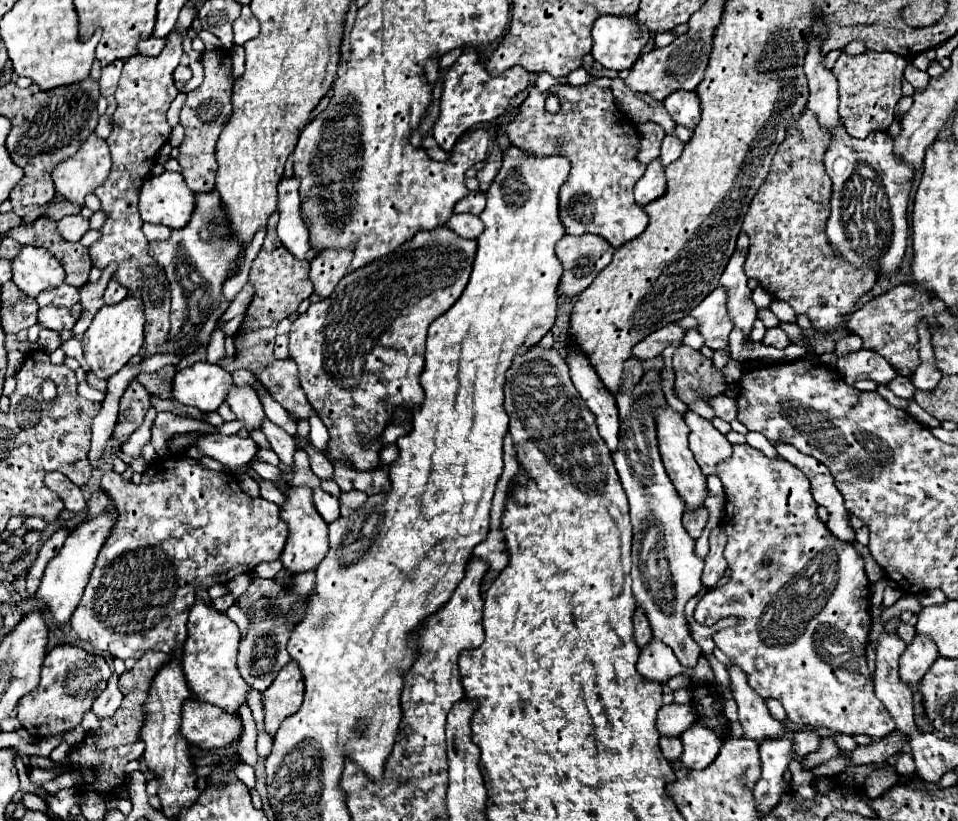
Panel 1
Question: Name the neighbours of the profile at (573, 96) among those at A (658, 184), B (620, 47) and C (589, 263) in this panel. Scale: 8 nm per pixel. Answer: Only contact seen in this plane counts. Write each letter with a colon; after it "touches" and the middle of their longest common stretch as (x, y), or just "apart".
A: touches (634, 186)
B: apart
C: touches (596, 235)

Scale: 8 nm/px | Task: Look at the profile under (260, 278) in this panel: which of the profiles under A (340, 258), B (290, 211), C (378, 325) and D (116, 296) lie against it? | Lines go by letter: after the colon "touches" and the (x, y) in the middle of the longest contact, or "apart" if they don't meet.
A: touches (308, 275)
B: touches (282, 242)
C: touches (301, 385)
D: apart

